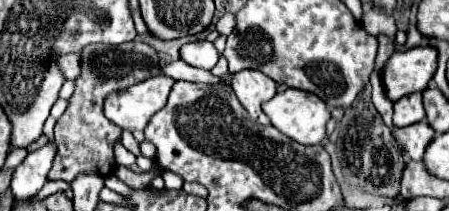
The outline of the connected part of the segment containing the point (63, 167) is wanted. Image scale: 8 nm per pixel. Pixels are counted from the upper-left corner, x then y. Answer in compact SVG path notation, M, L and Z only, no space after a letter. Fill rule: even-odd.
M135 42L119 46L91 44L81 52L81 58L83 58L83 74L75 80L75 92L69 98L69 106L55 124L57 156L47 174L49 180L71 182L79 172L95 172L101 176L109 176L115 168L113 144L121 138L121 128L105 118L103 100L109 92L125 90L161 72L159 54L149 44L147 44L147 54L139 54Z

